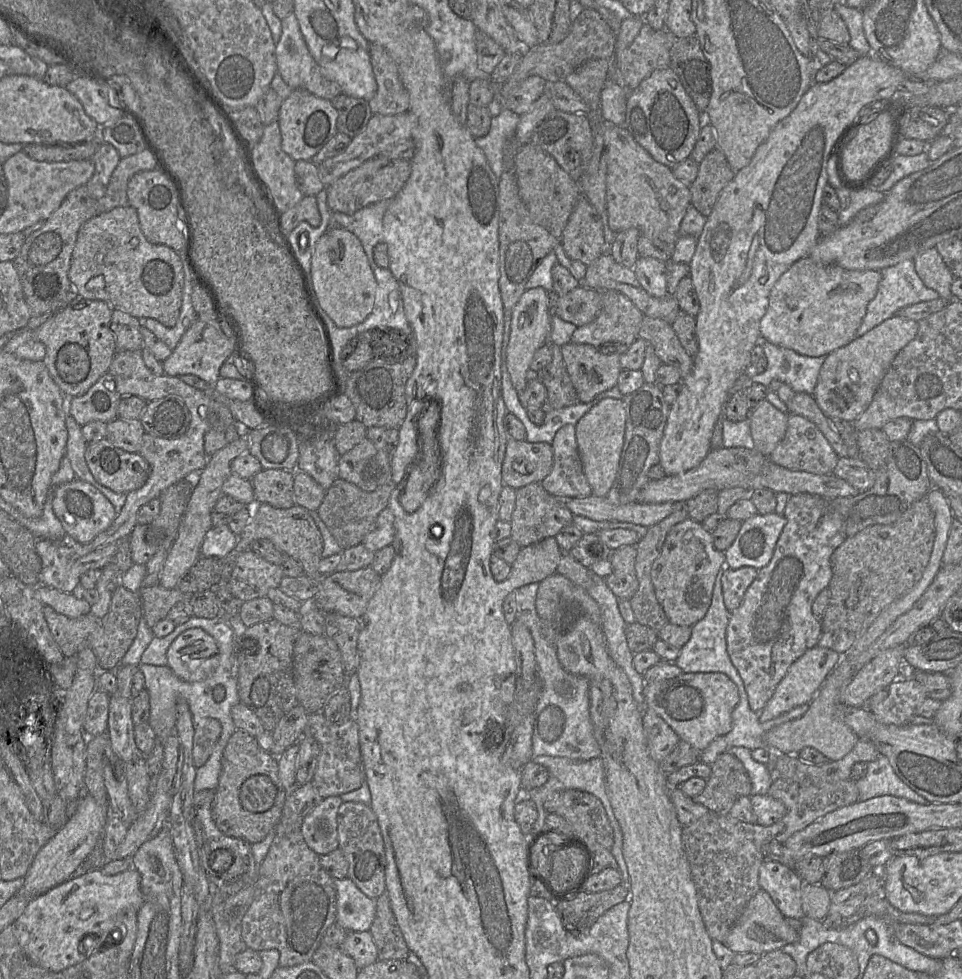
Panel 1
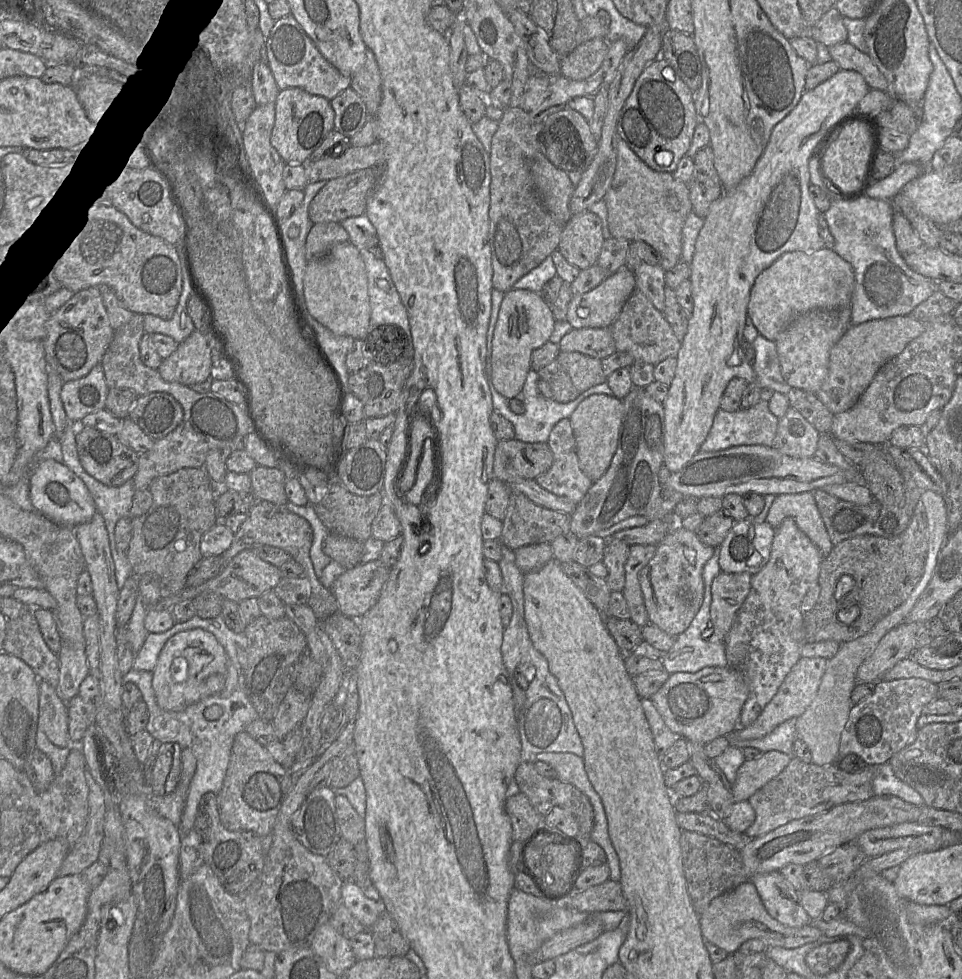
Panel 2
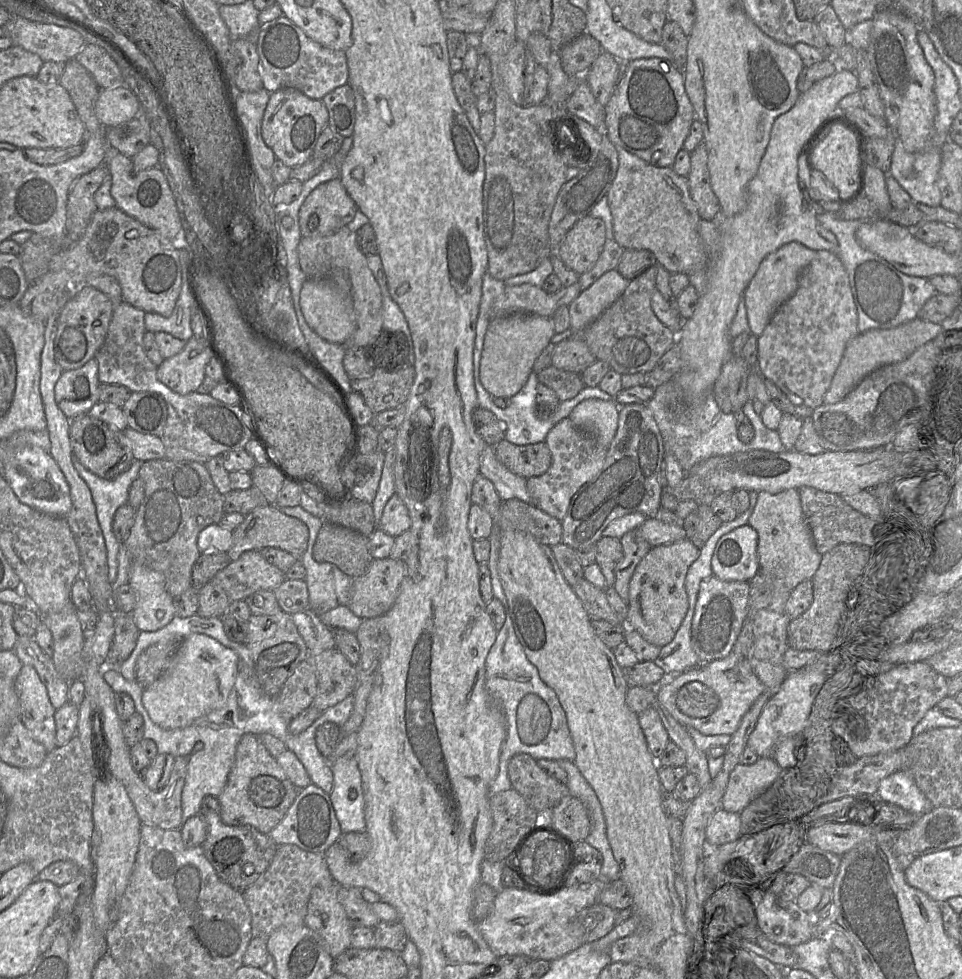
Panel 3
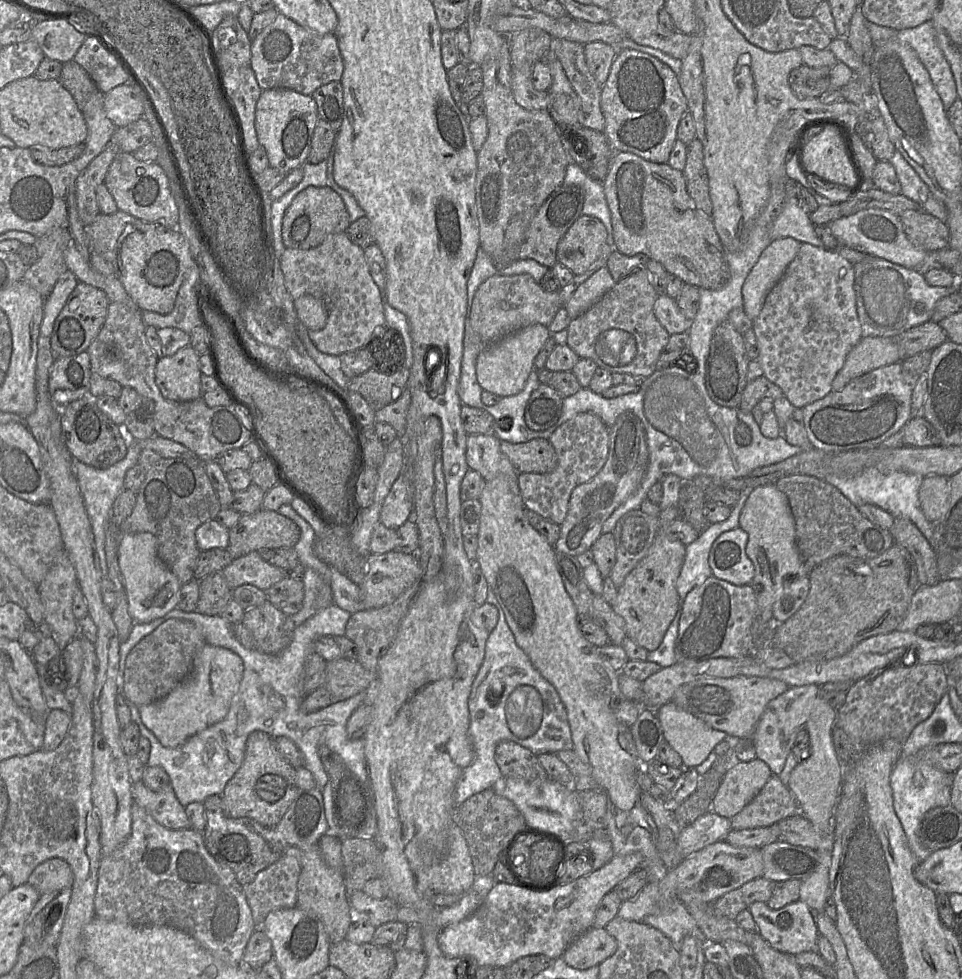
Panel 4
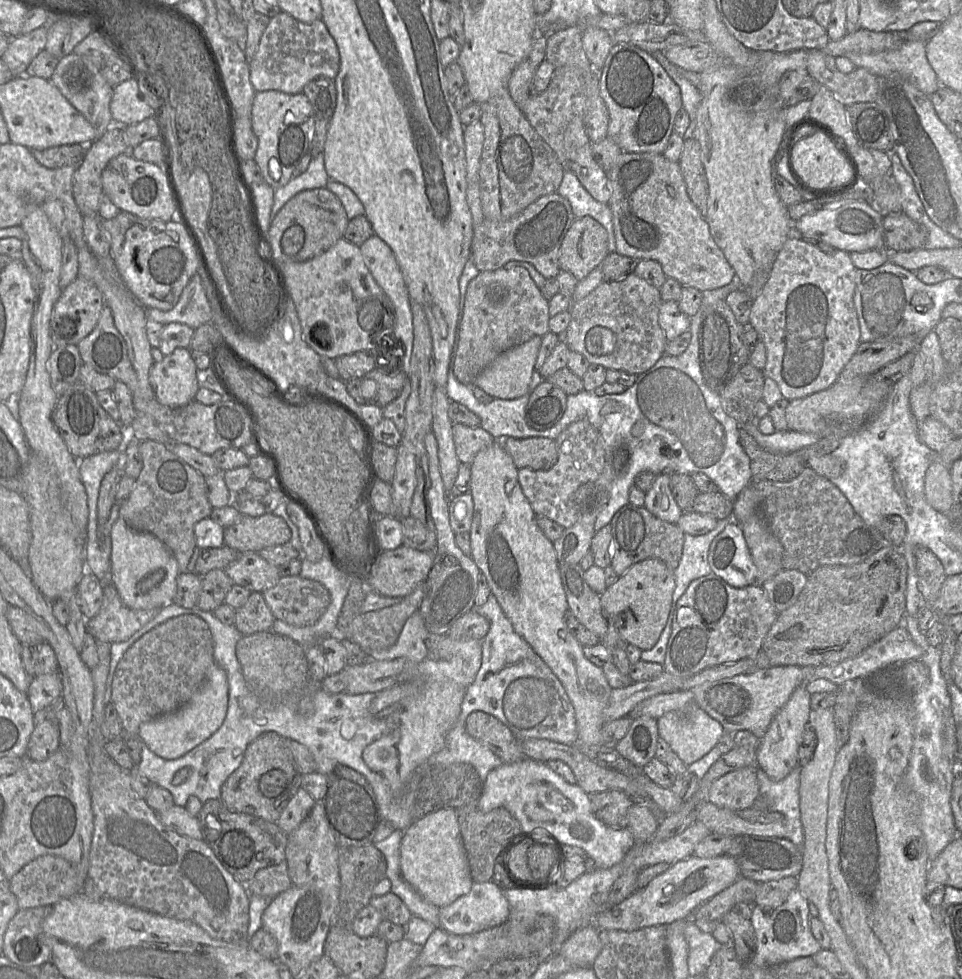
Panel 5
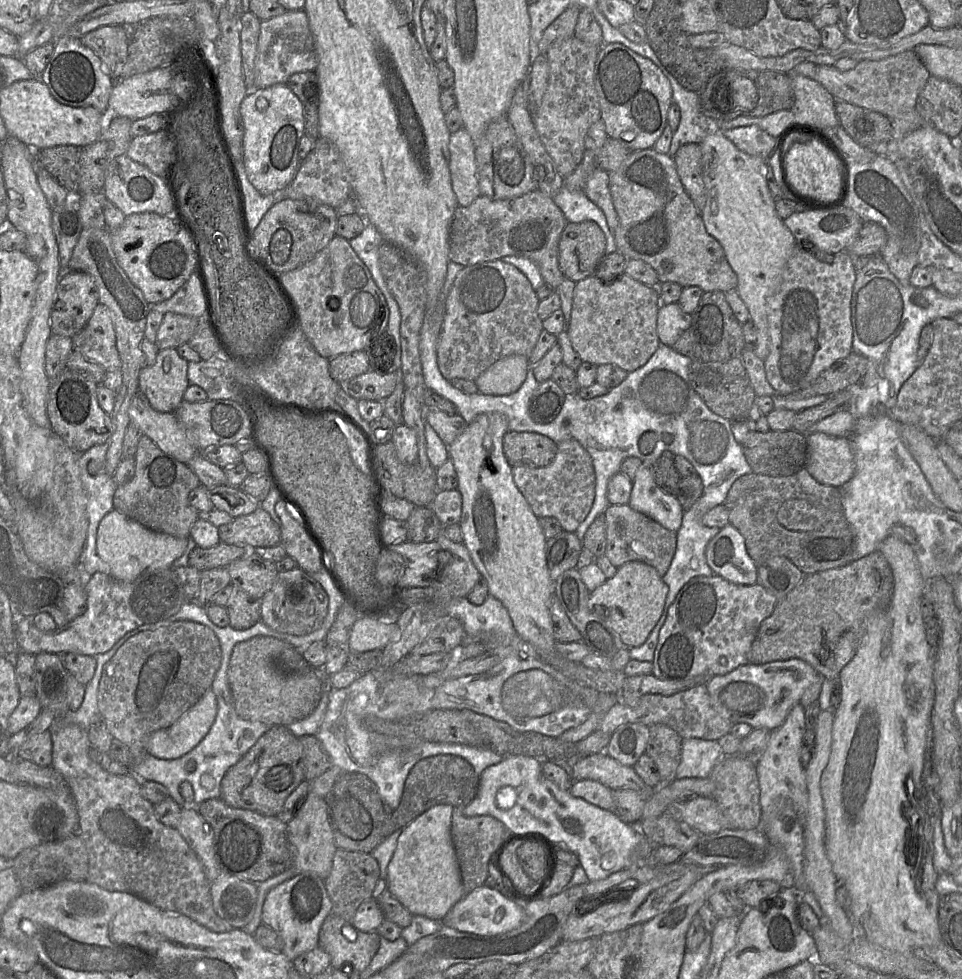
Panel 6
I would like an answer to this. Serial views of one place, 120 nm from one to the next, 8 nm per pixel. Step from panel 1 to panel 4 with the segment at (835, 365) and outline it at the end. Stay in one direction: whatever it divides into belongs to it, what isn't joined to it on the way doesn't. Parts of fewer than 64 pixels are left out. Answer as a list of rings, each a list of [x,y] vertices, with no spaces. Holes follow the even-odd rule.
[[[893,337],[862,338],[848,353],[843,367],[832,382],[832,391],[840,391],[851,380],[899,361],[899,347]]]

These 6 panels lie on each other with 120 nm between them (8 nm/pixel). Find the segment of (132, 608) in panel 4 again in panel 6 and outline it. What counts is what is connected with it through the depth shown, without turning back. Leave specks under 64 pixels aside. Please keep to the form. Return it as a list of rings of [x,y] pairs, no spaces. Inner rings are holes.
[[[113,509],[101,520],[97,533],[97,551],[100,558],[106,562],[114,578],[131,582],[145,571],[162,570],[172,568],[173,562],[180,558],[187,548],[187,539],[177,538],[169,534],[150,530],[123,513]]]

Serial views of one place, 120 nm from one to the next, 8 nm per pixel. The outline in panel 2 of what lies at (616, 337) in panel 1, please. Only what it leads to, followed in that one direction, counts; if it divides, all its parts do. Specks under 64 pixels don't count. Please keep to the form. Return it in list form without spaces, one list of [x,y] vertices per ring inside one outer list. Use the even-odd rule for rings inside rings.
[[[608,327],[573,328],[562,337],[559,343],[559,351],[579,352],[599,360],[617,352],[614,339]]]

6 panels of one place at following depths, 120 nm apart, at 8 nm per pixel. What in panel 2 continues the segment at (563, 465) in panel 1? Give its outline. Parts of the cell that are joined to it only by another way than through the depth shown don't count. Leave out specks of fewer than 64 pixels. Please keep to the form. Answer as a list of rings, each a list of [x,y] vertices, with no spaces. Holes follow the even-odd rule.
[[[562,419],[553,427],[547,444],[553,454],[553,464],[535,481],[546,491],[578,504],[593,482],[579,466],[570,419]]]

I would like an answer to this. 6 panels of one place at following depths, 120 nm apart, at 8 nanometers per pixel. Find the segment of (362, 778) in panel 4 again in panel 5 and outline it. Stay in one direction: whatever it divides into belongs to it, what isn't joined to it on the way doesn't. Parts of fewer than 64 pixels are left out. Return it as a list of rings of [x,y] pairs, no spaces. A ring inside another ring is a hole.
[[[175,603],[159,609],[157,615],[136,631],[129,639],[111,644],[111,671],[126,651],[146,633],[165,621],[181,616],[195,615],[201,617],[209,626],[214,641],[215,664],[225,670],[229,685],[228,711],[222,726],[208,739],[177,759],[167,760],[152,752],[142,741],[141,761],[135,766],[137,771],[147,777],[153,784],[167,789],[174,804],[185,807],[190,796],[196,796],[202,803],[209,799],[220,799],[221,786],[226,779],[240,766],[247,746],[264,732],[276,732],[286,739],[298,741],[312,753],[317,765],[316,772],[328,775],[335,766],[345,765],[362,774],[370,784],[375,795],[380,815],[394,829],[404,831],[412,821],[414,792],[405,788],[403,795],[395,795],[387,780],[380,774],[371,771],[362,759],[364,748],[387,733],[385,718],[374,716],[369,707],[376,693],[351,695],[346,692],[330,694],[319,684],[312,684],[310,696],[313,702],[313,714],[303,716],[298,711],[301,695],[288,695],[278,698],[257,696],[246,683],[241,665],[237,659],[236,646],[243,636],[235,625],[225,625],[213,612],[206,612],[195,607],[186,609]],[[181,769],[190,769],[191,775],[181,784],[174,785],[173,779]]]

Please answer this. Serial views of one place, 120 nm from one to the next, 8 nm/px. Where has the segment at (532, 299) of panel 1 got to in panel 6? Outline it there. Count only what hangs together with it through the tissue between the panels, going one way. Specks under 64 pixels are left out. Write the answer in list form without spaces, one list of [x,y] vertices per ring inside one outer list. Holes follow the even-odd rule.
[[[512,354],[496,361],[477,377],[475,383],[483,394],[512,394],[526,380],[529,368],[529,357]]]

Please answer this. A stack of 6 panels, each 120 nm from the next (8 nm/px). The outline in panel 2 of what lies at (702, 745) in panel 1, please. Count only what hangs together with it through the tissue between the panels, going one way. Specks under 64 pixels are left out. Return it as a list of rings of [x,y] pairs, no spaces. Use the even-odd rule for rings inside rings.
[[[706,667],[695,673],[671,674],[649,700],[676,735],[706,745],[714,739],[730,735],[739,727],[748,695],[748,685],[737,670],[732,667]]]

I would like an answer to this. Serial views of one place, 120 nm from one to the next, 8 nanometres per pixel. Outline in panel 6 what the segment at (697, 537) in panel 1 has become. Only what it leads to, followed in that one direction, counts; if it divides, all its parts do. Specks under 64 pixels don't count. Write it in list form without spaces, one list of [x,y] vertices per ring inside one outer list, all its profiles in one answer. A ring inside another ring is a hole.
[[[632,561],[617,568],[612,578],[590,592],[588,607],[596,616],[604,615],[604,621],[619,636],[623,647],[639,647],[659,621],[668,591],[668,585],[654,567]]]

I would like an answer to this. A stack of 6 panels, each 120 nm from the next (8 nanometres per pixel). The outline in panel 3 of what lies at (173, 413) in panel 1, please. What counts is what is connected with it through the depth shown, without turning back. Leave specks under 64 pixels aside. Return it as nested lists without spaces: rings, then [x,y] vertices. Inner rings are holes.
[[[131,392],[121,408],[128,427],[143,434],[162,437],[168,409],[161,395],[154,392]]]

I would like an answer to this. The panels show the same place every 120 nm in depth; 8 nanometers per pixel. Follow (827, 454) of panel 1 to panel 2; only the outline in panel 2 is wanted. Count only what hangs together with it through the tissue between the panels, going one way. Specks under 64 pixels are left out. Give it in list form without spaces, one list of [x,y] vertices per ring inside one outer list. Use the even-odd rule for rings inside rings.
[[[790,407],[779,420],[773,447],[794,458],[813,458],[820,432],[796,409]]]

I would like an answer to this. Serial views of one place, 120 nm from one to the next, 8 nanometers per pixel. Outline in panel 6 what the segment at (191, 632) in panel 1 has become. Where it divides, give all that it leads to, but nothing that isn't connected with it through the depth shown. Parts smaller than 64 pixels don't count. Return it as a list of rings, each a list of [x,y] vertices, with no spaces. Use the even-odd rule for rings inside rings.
[[[209,689],[173,725],[150,735],[146,744],[147,754],[164,760],[185,755],[207,735],[217,711],[216,695]]]

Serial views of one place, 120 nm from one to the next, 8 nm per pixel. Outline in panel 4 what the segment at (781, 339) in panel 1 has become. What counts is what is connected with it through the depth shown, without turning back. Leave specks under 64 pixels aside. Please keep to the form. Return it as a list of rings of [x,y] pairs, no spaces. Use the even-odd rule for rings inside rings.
[[[791,237],[776,238],[762,251],[742,286],[743,309],[751,320],[759,315],[767,294],[783,276],[800,244]]]

